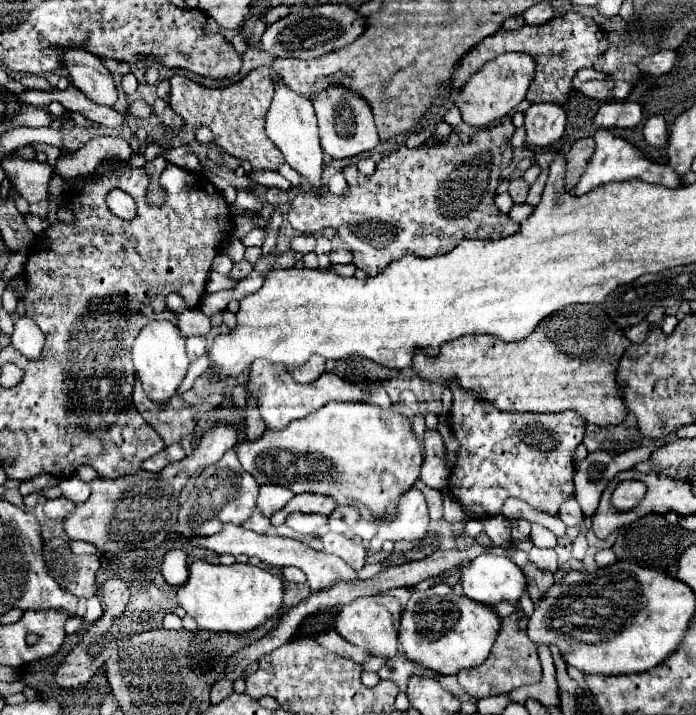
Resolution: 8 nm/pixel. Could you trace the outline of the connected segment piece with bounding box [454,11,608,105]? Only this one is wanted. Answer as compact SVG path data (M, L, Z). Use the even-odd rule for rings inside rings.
M574 11L554 17L548 23L536 25L536 27L524 25L518 31L500 29L494 35L486 37L482 43L478 43L478 47L474 47L474 51L470 51L470 55L466 55L466 59L462 59L462 63L458 65L458 71L454 71L454 87L462 87L472 77L472 73L482 69L490 59L496 59L498 55L510 53L510 51L530 53L536 59L536 75L528 89L526 99L530 103L562 105L562 103L566 103L568 93L572 91L574 73L582 67L594 67L598 63L600 55L608 51L608 37L604 35L604 31L598 23L594 23L590 17L582 17L580 13L574 13Z

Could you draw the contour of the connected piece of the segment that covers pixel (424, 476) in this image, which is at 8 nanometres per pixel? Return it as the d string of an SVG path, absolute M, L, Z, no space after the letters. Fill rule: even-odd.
M426 431L424 437L424 465L420 479L428 487L444 489L448 487L448 465L446 465L446 447L438 431Z

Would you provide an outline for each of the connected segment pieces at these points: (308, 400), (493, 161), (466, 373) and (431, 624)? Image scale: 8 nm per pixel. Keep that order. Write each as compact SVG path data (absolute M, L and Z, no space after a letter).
M266 361L254 363L254 367L248 373L246 387L248 387L250 395L256 395L256 399L260 401L260 405L258 405L260 417L264 419L266 427L272 431L286 427L290 421L294 421L298 417L306 417L306 415L318 411L322 405L326 405L330 401L364 401L364 393L362 393L360 385L350 385L350 383L342 381L340 377L336 377L334 373L324 373L314 383L298 385L292 381L288 371L278 371L278 367L270 367L270 363L266 363Z
M504 121L500 125L488 127L472 135L472 139L462 145L460 141L448 139L448 143L440 143L436 147L408 149L400 147L392 151L388 157L378 161L376 173L372 177L364 177L356 165L348 165L344 169L344 177L350 185L350 191L344 197L336 197L332 193L314 195L300 193L288 211L290 225L300 233L318 233L324 227L332 227L338 231L340 239L348 245L354 255L354 265L368 275L376 275L386 269L392 261L404 257L406 253L418 257L434 257L442 255L458 245L460 239L498 239L502 235L510 235L518 231L518 223L510 221L504 213L500 213L494 205L494 193L500 183L502 173L508 171L512 163L512 145L510 139L514 135L512 121Z
M570 305L554 315L542 319L532 335L522 341L506 343L502 339L494 339L490 335L472 335L458 337L454 341L442 343L436 355L424 355L424 351L416 351L412 369L428 383L440 383L450 387L458 383L464 389L472 389L486 401L496 401L500 411L530 411L530 413L558 413L572 409L582 419L592 425L618 425L626 417L626 407L622 395L618 397L616 387L616 367L618 359L628 347L628 339L620 327L608 319L600 305Z
M438 583L426 591L412 591L402 613L398 641L406 659L424 665L440 675L458 675L464 669L478 667L486 661L500 617L486 605L452 593L448 583Z

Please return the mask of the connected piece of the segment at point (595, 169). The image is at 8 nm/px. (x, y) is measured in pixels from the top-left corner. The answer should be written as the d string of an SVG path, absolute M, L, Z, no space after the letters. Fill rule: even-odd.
M598 129L596 131L594 143L596 143L594 155L588 161L588 165L586 165L586 169L584 169L578 185L574 189L574 195L578 195L578 197L590 193L592 189L596 189L600 185L614 183L614 181L630 181L630 179L642 179L646 183L660 183L660 185L666 185L666 187L678 187L680 185L680 177L674 171L670 171L670 167L648 161L634 145L630 145L622 137L614 137L606 129Z

